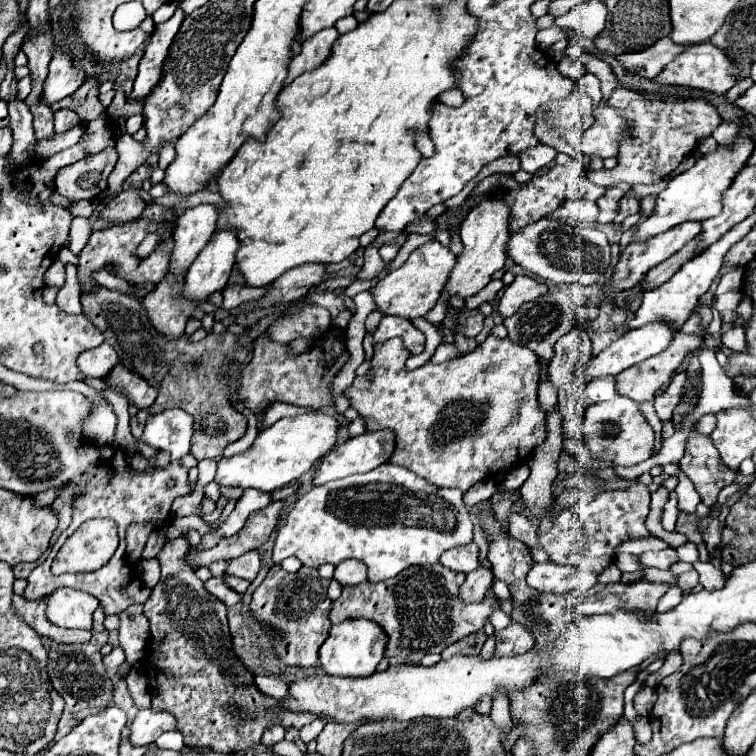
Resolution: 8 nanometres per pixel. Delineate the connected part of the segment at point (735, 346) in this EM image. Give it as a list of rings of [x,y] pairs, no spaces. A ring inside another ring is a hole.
[[[733,326],[723,334],[723,344],[735,352],[747,352],[747,342],[741,326]]]

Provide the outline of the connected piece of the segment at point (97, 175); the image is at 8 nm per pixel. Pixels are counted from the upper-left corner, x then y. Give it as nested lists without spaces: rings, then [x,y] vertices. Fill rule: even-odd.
[[[105,148],[97,156],[85,156],[75,164],[63,166],[57,172],[57,192],[71,202],[91,200],[105,192],[107,176],[115,168],[117,152],[115,148]]]

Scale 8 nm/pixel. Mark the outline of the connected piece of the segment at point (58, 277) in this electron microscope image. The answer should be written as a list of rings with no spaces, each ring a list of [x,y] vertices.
[[[55,260],[55,262],[47,268],[47,274],[43,276],[43,282],[45,282],[47,286],[51,286],[51,282],[65,282],[65,266],[63,266],[63,262]]]

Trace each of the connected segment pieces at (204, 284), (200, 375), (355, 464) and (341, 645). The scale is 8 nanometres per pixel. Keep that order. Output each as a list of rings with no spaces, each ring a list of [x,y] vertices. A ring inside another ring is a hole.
[[[217,230],[207,242],[207,246],[197,254],[195,262],[189,266],[183,294],[195,304],[199,304],[209,294],[223,290],[229,282],[237,250],[239,238],[235,230]]]
[[[103,286],[91,290],[89,294],[83,296],[81,300],[83,304],[83,314],[105,334],[105,342],[109,342],[117,354],[119,354],[119,364],[123,364],[125,368],[129,368],[131,372],[137,372],[141,378],[145,378],[151,386],[157,388],[157,400],[151,404],[149,410],[165,410],[165,408],[183,408],[187,410],[187,414],[191,414],[195,418],[195,432],[193,432],[193,440],[191,440],[191,454],[197,458],[197,461],[208,458],[216,458],[223,454],[225,446],[229,446],[231,442],[243,438],[245,430],[247,430],[247,418],[243,414],[237,414],[229,400],[225,398],[225,390],[223,390],[223,378],[221,378],[221,362],[225,362],[227,358],[237,356],[237,348],[247,350],[245,346],[241,346],[239,336],[231,334],[231,332],[223,332],[223,334],[207,334],[203,340],[199,342],[191,342],[185,334],[181,338],[163,338],[163,334],[155,334],[155,328],[151,326],[151,322],[147,322],[147,312],[143,310],[143,304],[135,298],[129,298],[117,290],[107,290]]]
[[[389,430],[353,436],[343,446],[335,446],[329,454],[323,456],[319,470],[313,478],[313,484],[321,486],[337,478],[375,470],[377,466],[389,462],[393,450],[395,450],[395,436]]]
[[[353,618],[347,622],[339,622],[339,626],[331,626],[327,640],[319,648],[319,662],[325,674],[331,676],[371,676],[377,664],[383,660],[383,650],[387,646],[387,636],[375,622],[367,622],[365,618]]]

